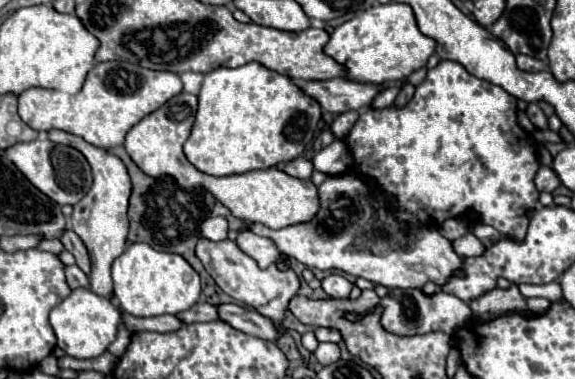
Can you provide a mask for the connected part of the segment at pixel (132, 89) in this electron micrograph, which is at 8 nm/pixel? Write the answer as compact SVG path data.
M99 62L87 74L83 88L73 96L49 88L23 90L19 94L19 116L33 130L47 132L51 128L59 128L107 150L121 146L129 128L133 128L147 114L161 108L181 90L183 82L179 74L157 72L129 62Z

